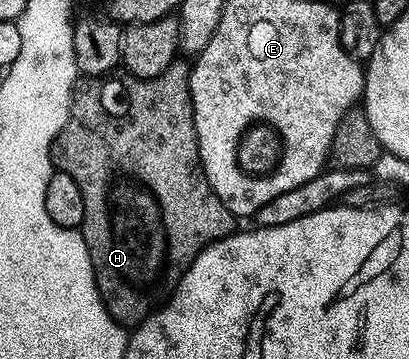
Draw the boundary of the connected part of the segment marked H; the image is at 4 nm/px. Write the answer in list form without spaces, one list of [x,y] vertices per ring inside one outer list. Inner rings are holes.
[[[174,62],[169,65],[167,70],[163,70],[163,74],[159,74],[155,78],[138,80],[135,76],[126,75],[122,84],[112,84],[112,79],[109,78],[102,80],[97,78],[82,79],[73,90],[69,105],[69,120],[57,135],[56,140],[53,141],[51,155],[54,165],[60,171],[71,174],[71,178],[75,178],[75,186],[79,186],[79,194],[83,194],[85,209],[83,210],[83,222],[79,231],[89,251],[97,289],[101,291],[101,301],[105,303],[105,309],[122,326],[142,324],[149,315],[157,311],[169,299],[173,289],[181,281],[181,277],[193,264],[194,258],[214,240],[231,236],[235,231],[235,225],[233,225],[235,218],[231,214],[231,210],[227,210],[227,206],[223,206],[221,199],[213,192],[201,165],[197,131],[193,121],[193,103],[189,97],[189,69],[188,63]]]

